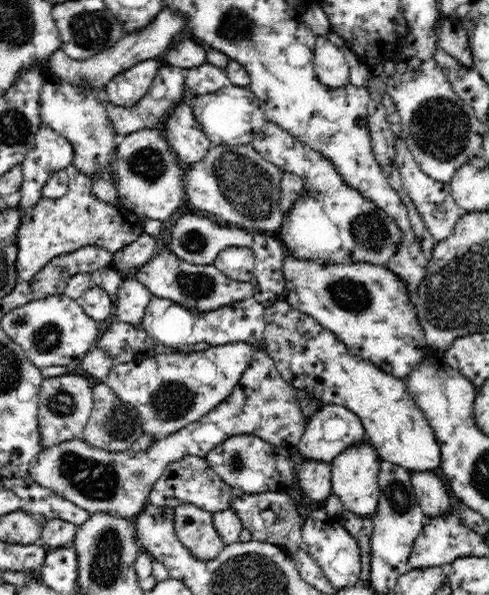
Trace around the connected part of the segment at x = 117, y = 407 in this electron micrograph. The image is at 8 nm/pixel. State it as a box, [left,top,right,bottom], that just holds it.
[82,382,142,452]

